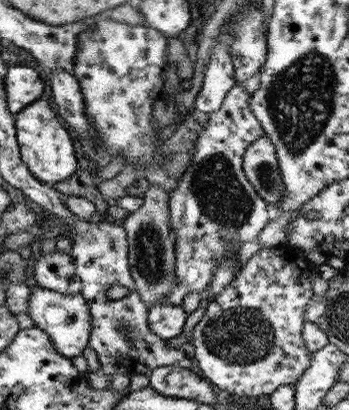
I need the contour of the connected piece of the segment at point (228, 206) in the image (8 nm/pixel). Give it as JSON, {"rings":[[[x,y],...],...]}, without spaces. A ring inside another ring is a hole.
{"rings":[[[237,83],[227,94],[221,108],[209,114],[205,129],[199,132],[195,143],[195,152],[191,157],[191,164],[185,169],[184,175],[179,179],[176,189],[169,192],[169,221],[173,225],[173,238],[175,240],[175,274],[177,286],[167,297],[166,305],[180,306],[184,295],[188,292],[201,292],[215,277],[215,271],[221,259],[227,255],[225,241],[241,241],[246,243],[258,237],[270,222],[268,217],[267,201],[259,196],[255,186],[250,182],[243,170],[243,158],[247,147],[262,138],[266,132],[263,124],[251,108],[251,93],[242,83]]]}

